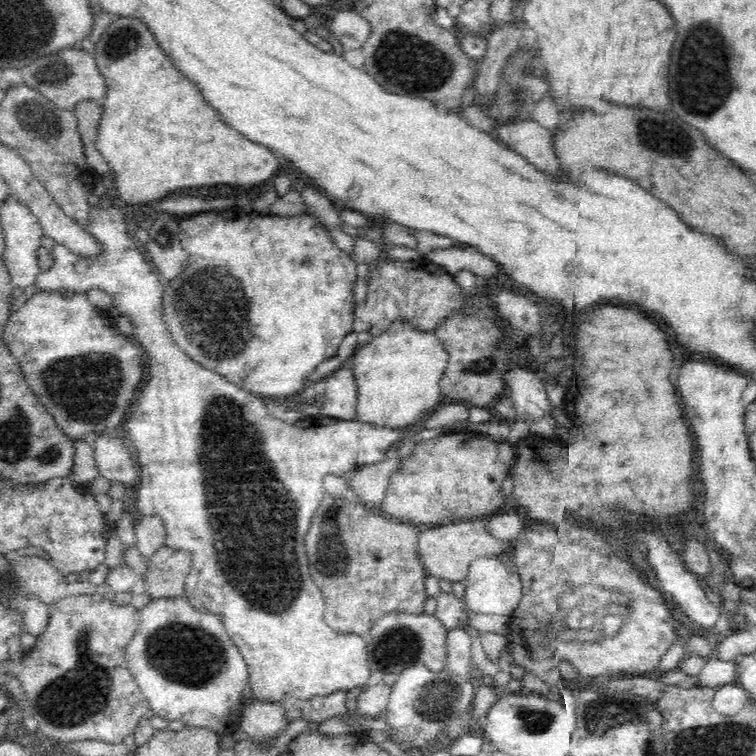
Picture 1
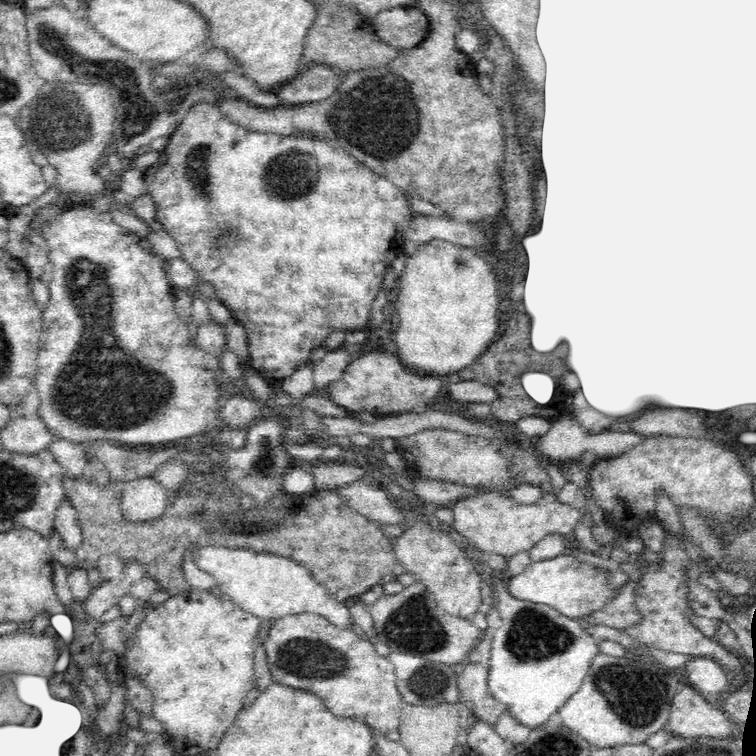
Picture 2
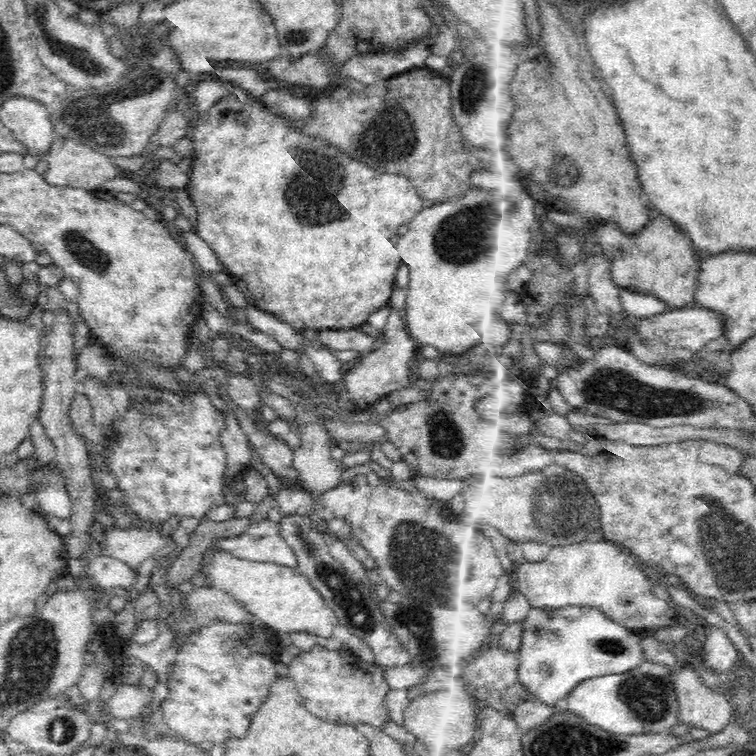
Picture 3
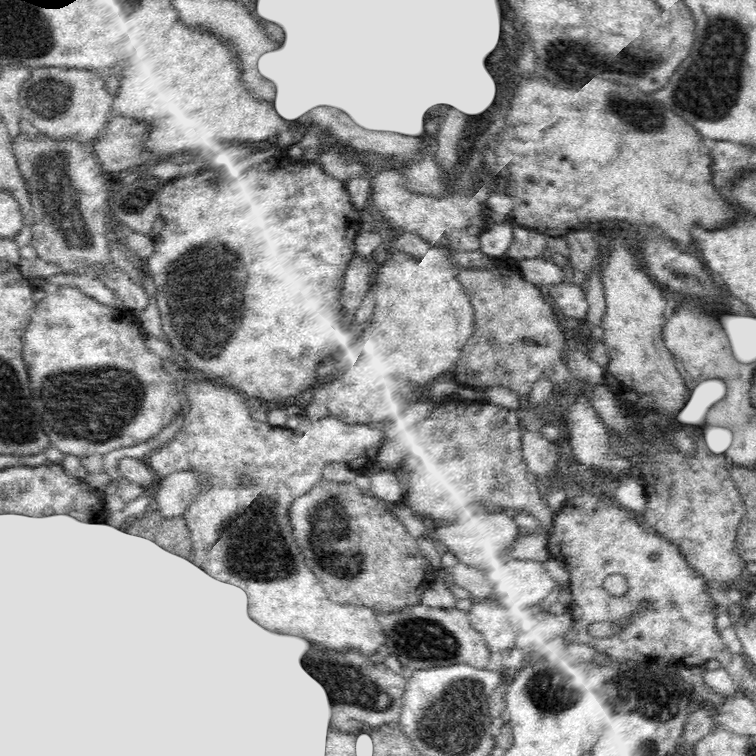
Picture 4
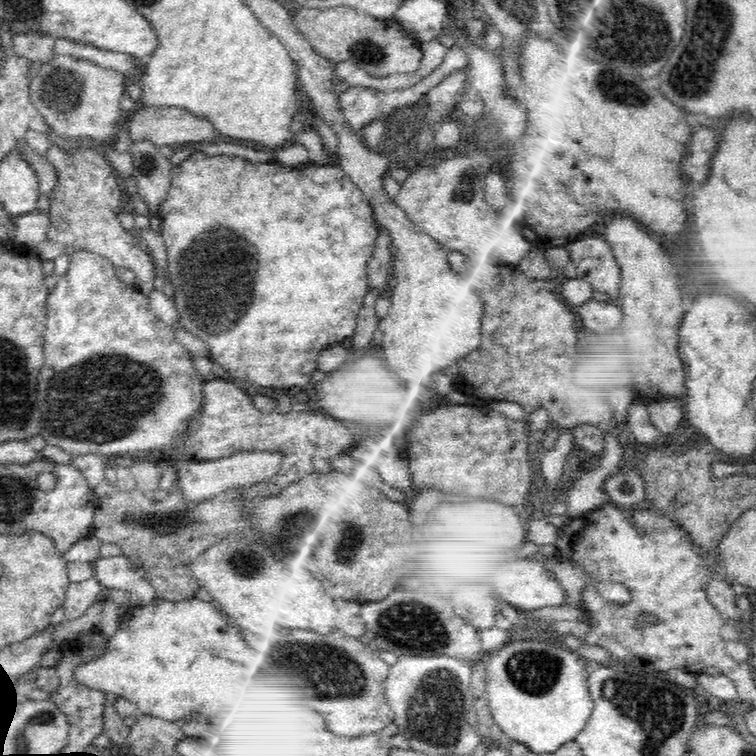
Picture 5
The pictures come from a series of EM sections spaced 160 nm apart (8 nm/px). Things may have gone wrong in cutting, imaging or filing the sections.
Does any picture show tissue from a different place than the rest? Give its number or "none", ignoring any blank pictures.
none

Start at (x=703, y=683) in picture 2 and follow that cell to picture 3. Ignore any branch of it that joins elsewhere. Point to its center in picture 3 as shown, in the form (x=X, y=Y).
(x=721, y=655)

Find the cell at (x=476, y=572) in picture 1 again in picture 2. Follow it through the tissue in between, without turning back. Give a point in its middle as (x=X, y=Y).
(x=577, y=590)

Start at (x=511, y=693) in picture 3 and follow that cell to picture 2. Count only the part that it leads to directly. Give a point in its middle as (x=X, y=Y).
(x=473, y=683)

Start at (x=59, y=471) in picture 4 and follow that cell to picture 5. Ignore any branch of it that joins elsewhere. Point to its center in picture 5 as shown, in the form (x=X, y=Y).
(x=5, y=500)

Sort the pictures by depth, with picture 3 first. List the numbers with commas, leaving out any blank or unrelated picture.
3, 2, 5, 4, 1

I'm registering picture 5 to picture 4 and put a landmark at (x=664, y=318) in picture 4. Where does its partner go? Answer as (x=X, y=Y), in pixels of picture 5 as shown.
(x=675, y=329)

